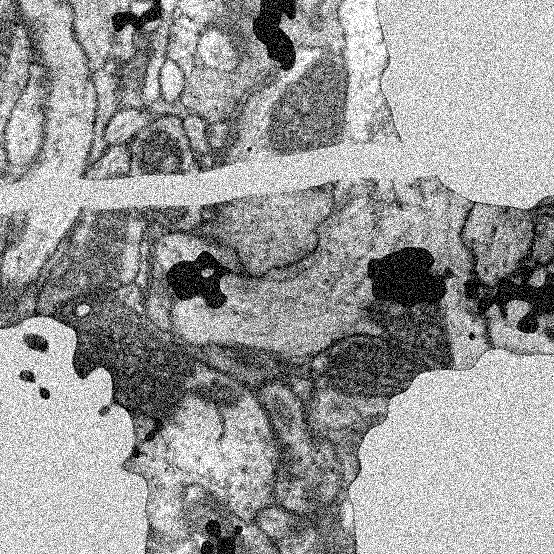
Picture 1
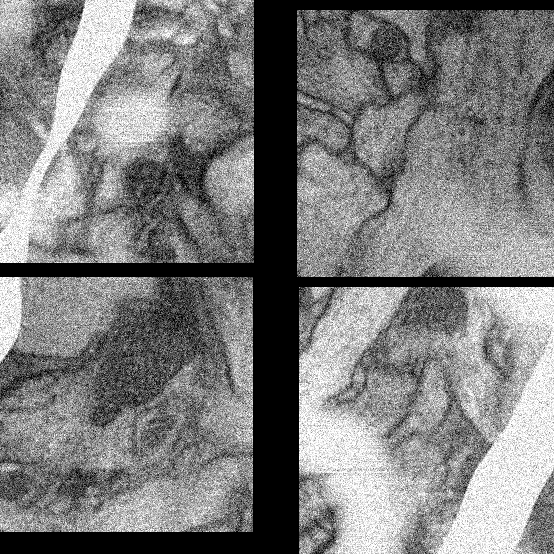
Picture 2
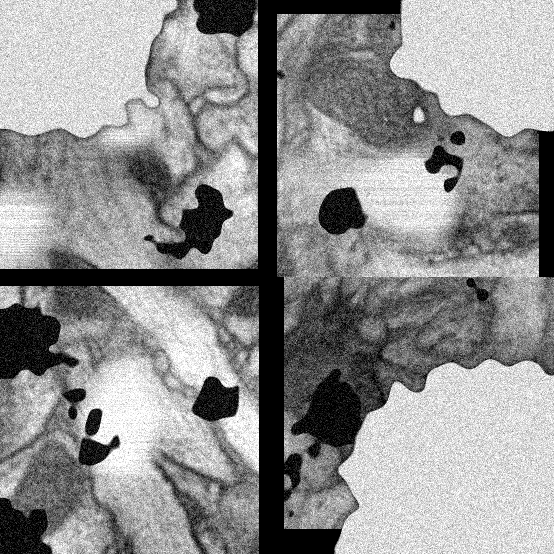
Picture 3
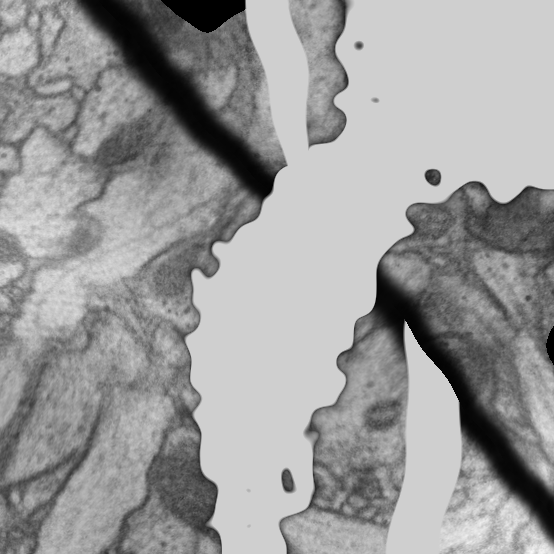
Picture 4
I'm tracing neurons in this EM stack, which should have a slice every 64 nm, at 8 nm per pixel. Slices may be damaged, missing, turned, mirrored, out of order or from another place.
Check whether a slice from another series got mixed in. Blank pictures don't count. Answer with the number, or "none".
none

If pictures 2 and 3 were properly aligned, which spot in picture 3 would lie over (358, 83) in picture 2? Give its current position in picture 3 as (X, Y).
(175, 57)

